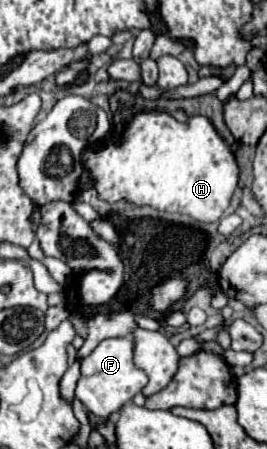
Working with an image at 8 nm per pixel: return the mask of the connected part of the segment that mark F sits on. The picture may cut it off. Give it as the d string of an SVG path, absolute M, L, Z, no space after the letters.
M116 337L104 339L84 361L82 361L82 375L76 385L76 399L96 417L108 417L118 411L124 403L128 403L142 387L148 383L146 373L138 371L132 363L132 349L134 341L130 337Z

